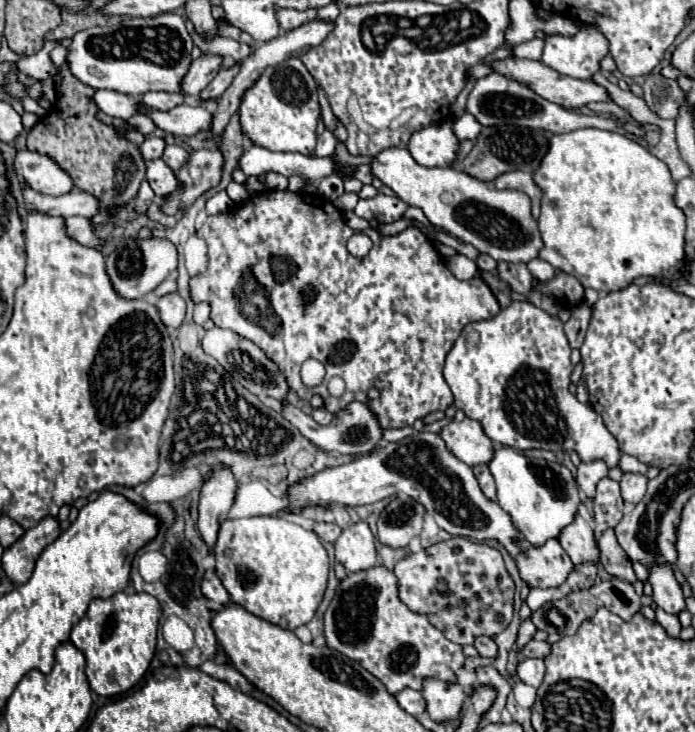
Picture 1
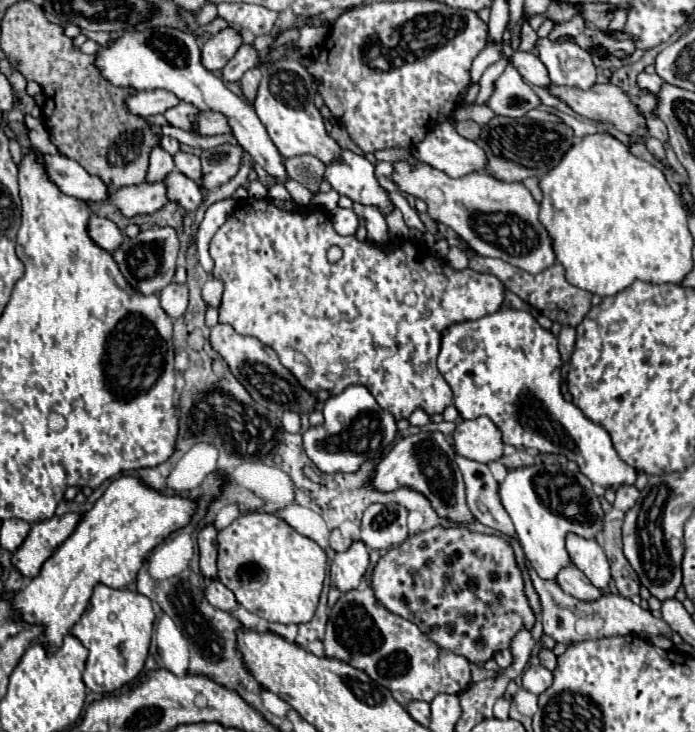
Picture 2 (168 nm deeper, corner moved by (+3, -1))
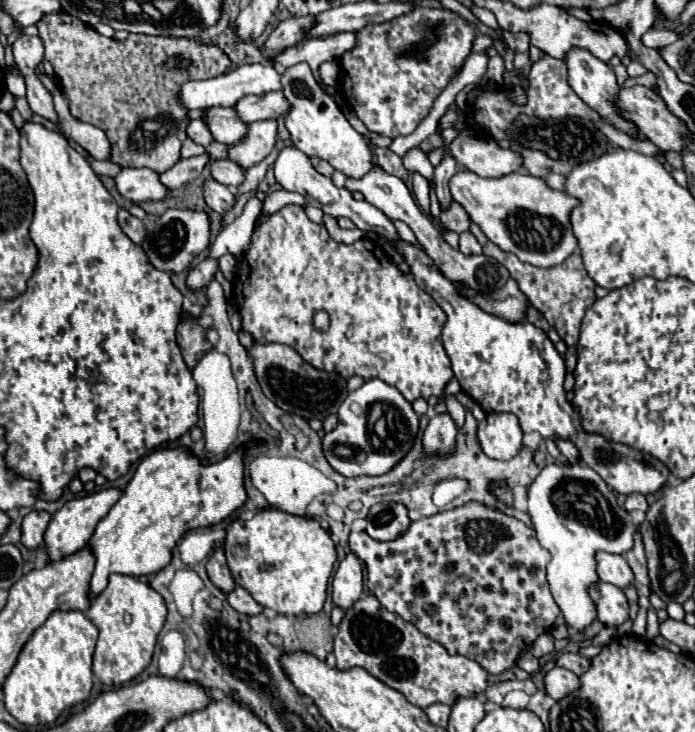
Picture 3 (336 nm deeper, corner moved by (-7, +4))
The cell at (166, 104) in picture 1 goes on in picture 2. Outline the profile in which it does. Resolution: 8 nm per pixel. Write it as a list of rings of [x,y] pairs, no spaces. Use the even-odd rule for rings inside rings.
[[[180,101],[178,105],[168,107],[164,111],[164,117],[166,117],[166,121],[170,125],[180,127],[180,129],[186,129],[186,131],[190,131],[194,127],[196,115],[198,115],[198,109],[194,105],[190,105],[190,103],[184,103],[184,101]]]

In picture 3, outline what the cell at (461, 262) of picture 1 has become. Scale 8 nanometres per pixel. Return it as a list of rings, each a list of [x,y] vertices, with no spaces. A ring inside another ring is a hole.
[[[466,230],[466,232],[460,234],[460,252],[466,254],[466,256],[482,252],[482,246],[478,244],[478,240],[474,238],[474,234],[470,230]]]

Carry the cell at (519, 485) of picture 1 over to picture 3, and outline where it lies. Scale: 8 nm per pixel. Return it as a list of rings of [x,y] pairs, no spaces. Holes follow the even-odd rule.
[[[548,464],[538,478],[528,488],[528,514],[532,516],[532,524],[538,532],[538,542],[542,548],[550,552],[548,562],[548,584],[552,596],[566,620],[566,624],[578,632],[586,630],[596,618],[596,604],[590,598],[590,588],[600,582],[596,572],[596,554],[626,554],[634,546],[634,534],[638,532],[638,524],[632,516],[618,504],[616,494],[606,486],[606,482],[586,464]]]

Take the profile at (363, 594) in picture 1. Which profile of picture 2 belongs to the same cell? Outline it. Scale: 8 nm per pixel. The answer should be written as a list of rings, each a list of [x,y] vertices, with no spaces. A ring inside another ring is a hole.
[[[370,585],[340,595],[336,605],[330,609],[322,643],[326,657],[336,657],[362,669],[378,685],[390,689],[400,705],[408,705],[414,699],[430,703],[438,693],[458,695],[470,685],[470,661],[438,647],[408,619],[386,611],[386,607],[374,599],[374,589]]]

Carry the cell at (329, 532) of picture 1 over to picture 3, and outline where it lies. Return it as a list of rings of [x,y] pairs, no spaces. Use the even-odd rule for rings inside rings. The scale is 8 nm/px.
[[[466,502],[464,506],[458,506],[454,510],[446,510],[446,512],[438,512],[434,516],[428,516],[428,518],[420,518],[420,520],[412,522],[408,526],[408,530],[392,542],[376,542],[366,532],[358,532],[358,534],[352,532],[350,534],[350,550],[364,562],[366,572],[368,572],[366,586],[386,610],[392,610],[394,614],[400,614],[404,620],[412,622],[424,636],[432,638],[434,642],[440,642],[450,654],[462,654],[466,658],[472,658],[474,662],[480,662],[480,666],[484,666],[484,670],[488,674],[500,674],[504,670],[510,670],[512,664],[516,664],[522,650],[528,650],[540,634],[552,630],[552,626],[554,626],[554,622],[560,614],[560,610],[558,610],[558,606],[556,606],[556,602],[550,594],[548,582],[546,582],[548,552],[540,546],[540,542],[536,538],[536,530],[532,530],[530,526],[520,522],[518,518],[508,516],[508,514],[496,510],[496,508],[484,506],[480,502]]]

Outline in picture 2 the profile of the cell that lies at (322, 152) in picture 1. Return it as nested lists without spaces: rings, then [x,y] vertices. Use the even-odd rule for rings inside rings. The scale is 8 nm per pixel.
[[[302,155],[302,157],[284,159],[284,167],[292,179],[296,179],[304,187],[308,187],[312,193],[318,193],[318,187],[322,183],[322,175],[324,175],[324,163],[318,157]]]

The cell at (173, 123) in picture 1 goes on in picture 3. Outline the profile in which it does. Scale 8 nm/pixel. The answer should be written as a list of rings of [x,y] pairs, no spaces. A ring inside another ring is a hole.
[[[268,92],[260,96],[244,96],[236,104],[236,112],[242,122],[252,124],[256,120],[268,120],[268,118],[280,118],[290,110],[288,100],[282,92]]]

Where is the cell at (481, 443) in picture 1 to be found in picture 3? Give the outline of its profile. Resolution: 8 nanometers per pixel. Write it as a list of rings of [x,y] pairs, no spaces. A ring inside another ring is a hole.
[[[488,414],[478,424],[478,440],[488,458],[510,460],[522,450],[522,430],[514,414]]]

